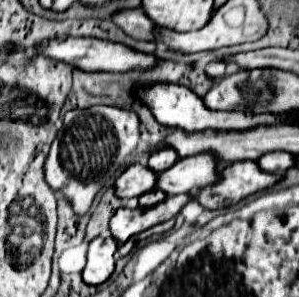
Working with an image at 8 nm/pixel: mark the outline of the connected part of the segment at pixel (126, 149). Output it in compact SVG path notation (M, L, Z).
M110 105L72 109L66 113L64 127L52 143L46 161L46 181L72 203L76 215L84 215L90 209L98 189L102 187L102 181L108 181L118 171L120 163L136 151L138 141L140 119L130 109Z

